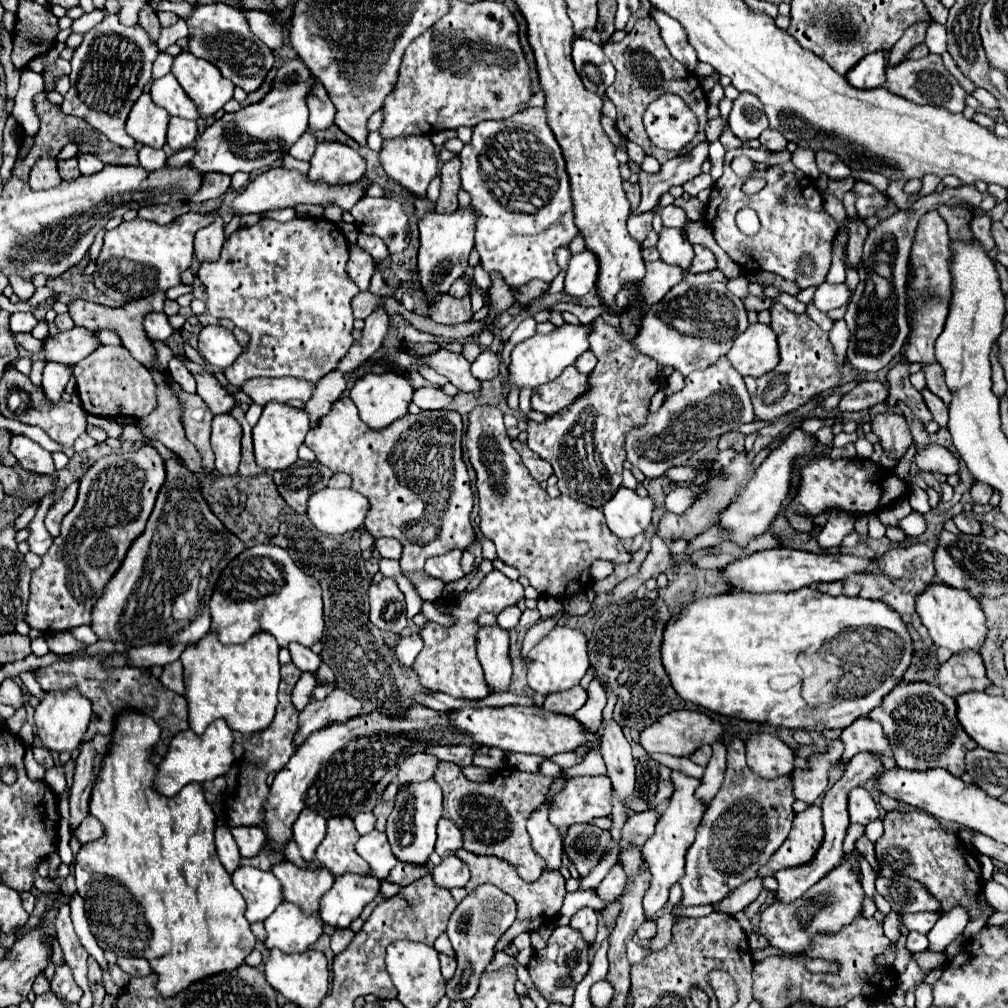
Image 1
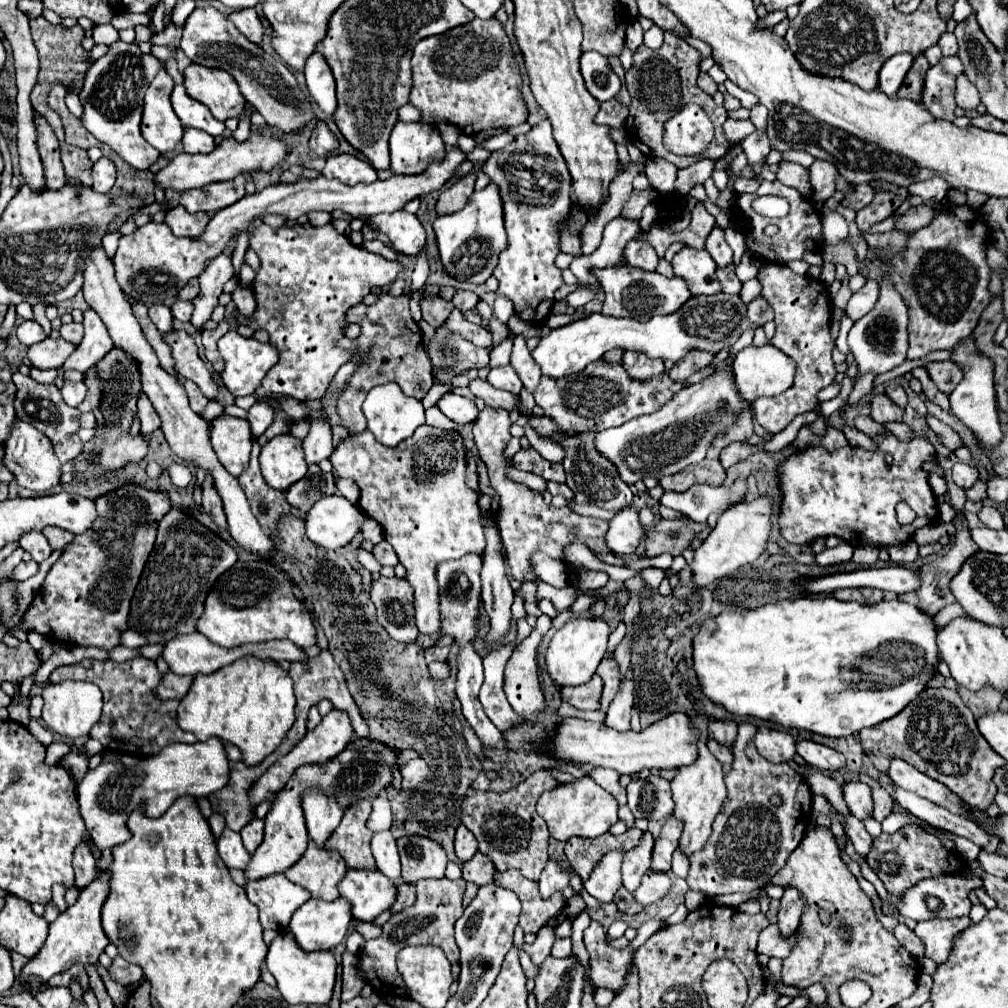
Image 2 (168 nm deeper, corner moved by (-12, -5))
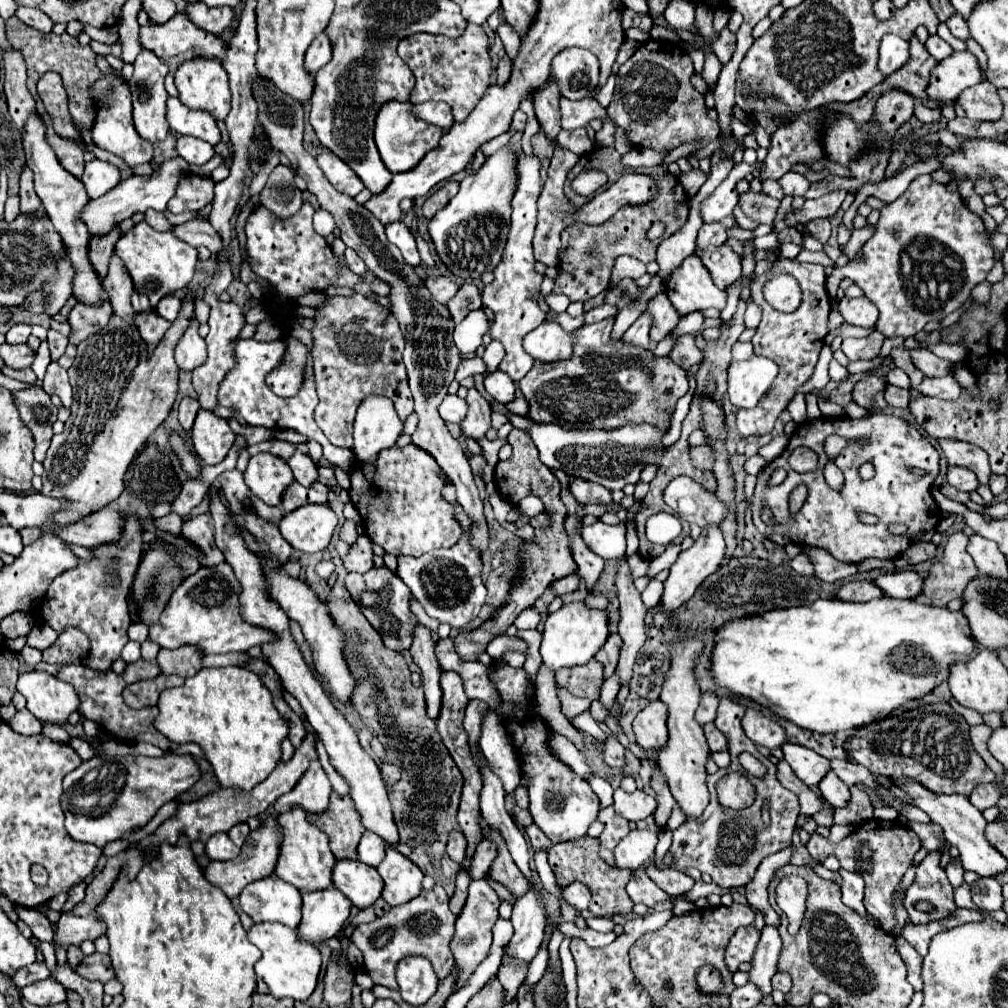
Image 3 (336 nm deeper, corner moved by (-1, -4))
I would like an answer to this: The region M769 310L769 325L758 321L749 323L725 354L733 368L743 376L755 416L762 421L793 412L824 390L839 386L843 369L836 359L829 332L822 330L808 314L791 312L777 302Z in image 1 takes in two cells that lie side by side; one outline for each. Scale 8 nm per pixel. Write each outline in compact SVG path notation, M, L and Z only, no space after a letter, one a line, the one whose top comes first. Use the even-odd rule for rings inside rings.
M782 303L770 307L770 328L776 332L780 362L770 372L758 377L743 377L750 393L755 416L762 421L774 420L807 404L824 390L834 389L842 382L843 365L836 359L829 332L808 316L787 310Z
M749 323L725 357L743 377L762 376L780 362L778 336L770 325Z

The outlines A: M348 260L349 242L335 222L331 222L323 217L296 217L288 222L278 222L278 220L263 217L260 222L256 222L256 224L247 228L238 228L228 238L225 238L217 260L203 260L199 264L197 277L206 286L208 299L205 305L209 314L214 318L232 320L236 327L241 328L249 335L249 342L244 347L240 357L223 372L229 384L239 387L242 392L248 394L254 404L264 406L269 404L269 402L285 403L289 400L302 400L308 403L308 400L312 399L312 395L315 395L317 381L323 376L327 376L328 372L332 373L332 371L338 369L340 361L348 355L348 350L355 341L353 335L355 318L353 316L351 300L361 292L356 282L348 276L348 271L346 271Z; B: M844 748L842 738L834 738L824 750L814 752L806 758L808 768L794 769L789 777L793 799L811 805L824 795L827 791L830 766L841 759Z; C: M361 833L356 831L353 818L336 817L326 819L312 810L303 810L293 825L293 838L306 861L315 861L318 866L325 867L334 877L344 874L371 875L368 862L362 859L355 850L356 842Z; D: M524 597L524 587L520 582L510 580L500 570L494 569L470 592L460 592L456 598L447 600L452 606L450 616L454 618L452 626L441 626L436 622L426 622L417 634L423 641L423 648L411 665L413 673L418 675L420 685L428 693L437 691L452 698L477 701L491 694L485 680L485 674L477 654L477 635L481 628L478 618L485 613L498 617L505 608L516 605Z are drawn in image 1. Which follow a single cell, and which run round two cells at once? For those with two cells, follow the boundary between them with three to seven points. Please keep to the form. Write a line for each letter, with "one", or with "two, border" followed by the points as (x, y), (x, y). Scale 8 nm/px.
A: two, border (316, 382), (293, 376), (257, 376), (250, 377), (239, 387)
B: one
C: two, border (327, 819), (324, 837), (317, 846), (314, 855), (315, 860)
D: one

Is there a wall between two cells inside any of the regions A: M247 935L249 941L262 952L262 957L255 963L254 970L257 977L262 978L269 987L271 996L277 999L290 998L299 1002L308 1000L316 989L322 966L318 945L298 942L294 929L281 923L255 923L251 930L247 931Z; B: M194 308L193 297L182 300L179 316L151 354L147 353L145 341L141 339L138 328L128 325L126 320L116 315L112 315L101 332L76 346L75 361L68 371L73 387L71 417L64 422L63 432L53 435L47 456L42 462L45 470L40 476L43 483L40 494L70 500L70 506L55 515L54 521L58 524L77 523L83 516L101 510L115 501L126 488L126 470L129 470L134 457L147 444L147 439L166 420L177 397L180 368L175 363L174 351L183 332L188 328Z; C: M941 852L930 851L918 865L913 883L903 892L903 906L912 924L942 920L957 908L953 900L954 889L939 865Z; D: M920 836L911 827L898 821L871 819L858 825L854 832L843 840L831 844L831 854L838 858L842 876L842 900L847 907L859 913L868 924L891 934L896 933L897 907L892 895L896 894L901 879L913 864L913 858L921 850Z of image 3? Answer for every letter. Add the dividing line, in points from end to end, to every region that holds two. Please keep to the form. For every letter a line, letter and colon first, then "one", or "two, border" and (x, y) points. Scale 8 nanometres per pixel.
A: one
B: one
C: one
D: two, border (841, 868), (856, 872), (862, 878), (864, 907), (877, 920), (880, 928)

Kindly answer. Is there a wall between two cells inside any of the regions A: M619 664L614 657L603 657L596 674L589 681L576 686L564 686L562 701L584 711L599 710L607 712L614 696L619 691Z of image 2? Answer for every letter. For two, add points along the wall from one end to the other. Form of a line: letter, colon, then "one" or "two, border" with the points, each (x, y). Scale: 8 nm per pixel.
A: two, border (596, 674), (603, 683), (599, 709)

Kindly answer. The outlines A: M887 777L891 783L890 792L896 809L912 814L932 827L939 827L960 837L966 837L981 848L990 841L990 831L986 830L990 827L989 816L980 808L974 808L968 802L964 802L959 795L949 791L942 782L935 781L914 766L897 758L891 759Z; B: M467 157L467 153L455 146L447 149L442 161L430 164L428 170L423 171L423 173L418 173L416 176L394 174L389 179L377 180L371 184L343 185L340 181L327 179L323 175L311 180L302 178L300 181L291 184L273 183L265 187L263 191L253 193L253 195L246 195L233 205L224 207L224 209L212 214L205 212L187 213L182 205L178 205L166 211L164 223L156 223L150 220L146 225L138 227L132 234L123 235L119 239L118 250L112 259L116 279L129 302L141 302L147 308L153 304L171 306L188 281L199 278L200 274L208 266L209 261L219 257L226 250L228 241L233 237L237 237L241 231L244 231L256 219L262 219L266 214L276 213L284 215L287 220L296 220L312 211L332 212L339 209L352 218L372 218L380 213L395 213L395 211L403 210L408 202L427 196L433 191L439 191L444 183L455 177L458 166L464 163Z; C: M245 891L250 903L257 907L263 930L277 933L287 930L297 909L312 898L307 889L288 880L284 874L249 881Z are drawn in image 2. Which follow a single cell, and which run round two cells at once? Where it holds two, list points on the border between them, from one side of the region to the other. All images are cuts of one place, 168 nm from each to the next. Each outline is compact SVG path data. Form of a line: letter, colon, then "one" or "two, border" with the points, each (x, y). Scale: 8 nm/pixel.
A: two, border (891, 785), (894, 783), (922, 796), (950, 812), (970, 820), (985, 830)
B: two, border (212, 214), (204, 230), (194, 238), (175, 236), (165, 222)
C: one

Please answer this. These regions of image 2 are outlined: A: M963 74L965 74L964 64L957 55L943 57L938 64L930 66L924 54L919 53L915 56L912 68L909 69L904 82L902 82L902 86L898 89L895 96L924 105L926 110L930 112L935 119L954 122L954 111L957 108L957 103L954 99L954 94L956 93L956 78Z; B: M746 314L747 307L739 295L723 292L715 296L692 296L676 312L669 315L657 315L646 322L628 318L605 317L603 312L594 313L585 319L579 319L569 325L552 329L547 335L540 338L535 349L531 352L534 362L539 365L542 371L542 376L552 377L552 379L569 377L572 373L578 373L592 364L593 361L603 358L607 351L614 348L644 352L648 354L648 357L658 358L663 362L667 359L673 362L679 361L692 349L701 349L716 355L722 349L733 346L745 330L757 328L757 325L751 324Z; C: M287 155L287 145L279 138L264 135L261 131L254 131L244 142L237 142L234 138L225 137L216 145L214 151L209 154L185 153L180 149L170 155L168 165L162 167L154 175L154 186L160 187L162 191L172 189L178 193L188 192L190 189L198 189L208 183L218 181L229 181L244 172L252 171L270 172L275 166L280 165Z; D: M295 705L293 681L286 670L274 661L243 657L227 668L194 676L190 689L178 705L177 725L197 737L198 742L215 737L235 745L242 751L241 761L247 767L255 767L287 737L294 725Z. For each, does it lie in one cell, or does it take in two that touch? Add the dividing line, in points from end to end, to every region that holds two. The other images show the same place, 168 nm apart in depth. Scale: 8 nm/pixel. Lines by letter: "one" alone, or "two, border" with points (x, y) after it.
A: two, border (931, 66), (924, 77), (921, 103)
B: one
C: one
D: one

